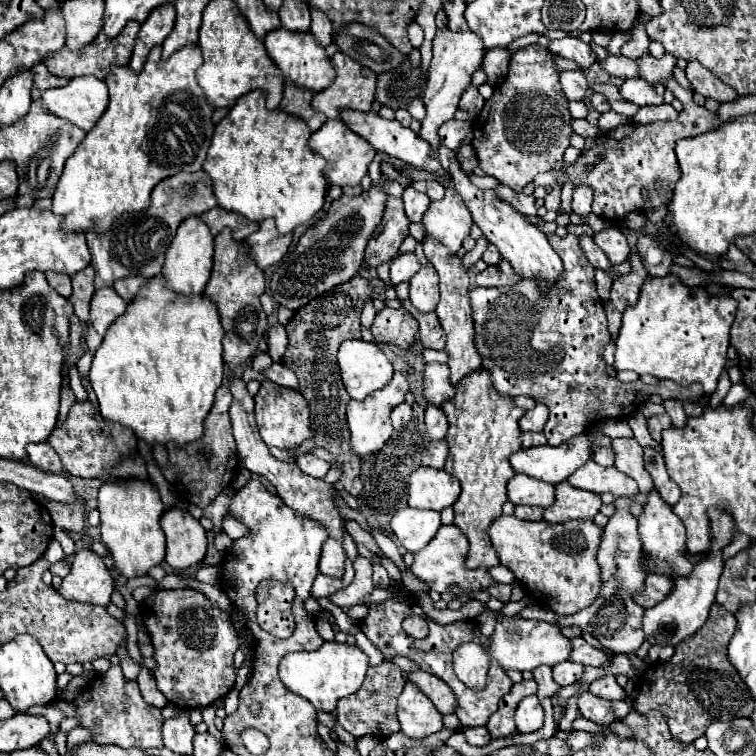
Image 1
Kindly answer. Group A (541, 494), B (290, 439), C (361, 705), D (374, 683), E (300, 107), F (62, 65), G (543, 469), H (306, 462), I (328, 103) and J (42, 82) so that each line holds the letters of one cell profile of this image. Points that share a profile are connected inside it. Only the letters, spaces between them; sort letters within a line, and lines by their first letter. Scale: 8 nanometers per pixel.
A
B
C D
E
F
G
H
I
J

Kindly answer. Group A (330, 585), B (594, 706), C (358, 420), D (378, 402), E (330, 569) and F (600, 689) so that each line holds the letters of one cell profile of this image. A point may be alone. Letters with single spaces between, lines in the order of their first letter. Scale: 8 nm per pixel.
A
B
C D
E
F

